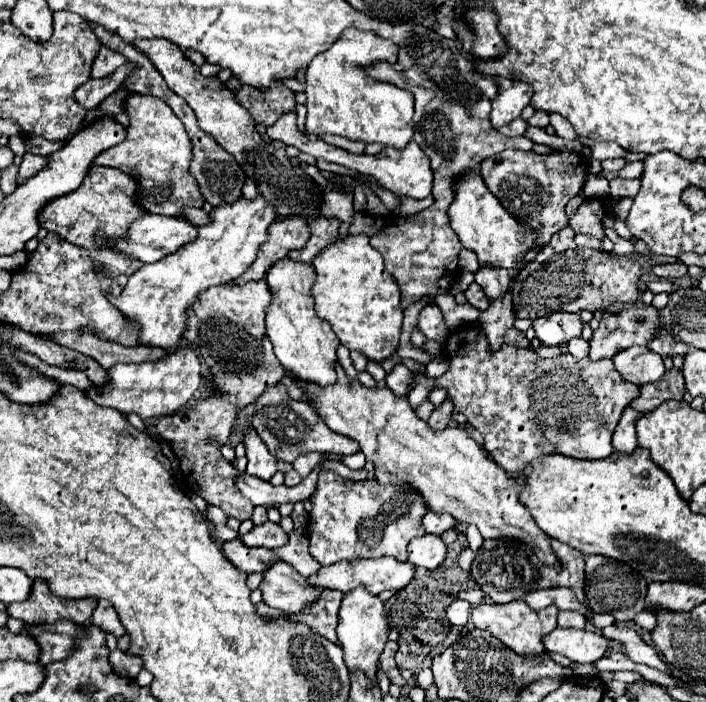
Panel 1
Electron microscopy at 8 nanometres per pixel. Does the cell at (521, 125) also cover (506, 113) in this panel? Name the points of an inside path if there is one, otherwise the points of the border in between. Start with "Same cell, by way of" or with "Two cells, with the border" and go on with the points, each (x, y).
Two cells, with the border (498, 130), (501, 129), (503, 126), (511, 125), (511, 122), (513, 122), (513, 120), (516, 120), (518, 117), (521, 117)

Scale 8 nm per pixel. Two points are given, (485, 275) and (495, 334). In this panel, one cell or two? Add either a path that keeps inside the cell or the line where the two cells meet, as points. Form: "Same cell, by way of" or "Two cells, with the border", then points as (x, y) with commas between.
Two cells, with the border (493, 302), (496, 299), (500, 299), (502, 295), (504, 295), (506, 291), (511, 287)

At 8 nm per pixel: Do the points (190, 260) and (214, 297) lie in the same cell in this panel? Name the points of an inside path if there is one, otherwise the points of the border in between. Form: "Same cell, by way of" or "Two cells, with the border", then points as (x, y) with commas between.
Two cells, with the border (183, 342), (183, 334), (187, 329), (188, 311), (199, 299), (199, 296), (213, 286), (233, 283)

